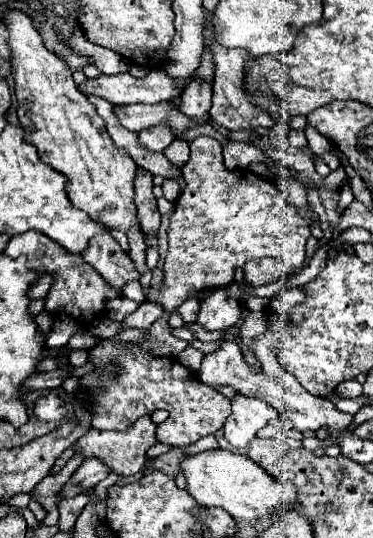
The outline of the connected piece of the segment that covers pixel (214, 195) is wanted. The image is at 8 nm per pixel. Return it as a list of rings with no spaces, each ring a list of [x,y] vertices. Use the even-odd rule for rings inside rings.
[[[198,136],[198,138],[194,138],[194,140],[192,140],[192,142],[190,142],[190,150],[192,150],[192,152],[190,152],[190,160],[188,160],[188,164],[186,164],[186,166],[184,166],[184,168],[182,168],[182,178],[184,178],[184,190],[182,190],[182,194],[180,194],[180,196],[178,196],[178,200],[176,200],[176,208],[174,208],[174,214],[172,214],[172,216],[170,216],[170,226],[168,226],[168,256],[166,256],[166,260],[164,260],[164,286],[162,286],[162,296],[160,296],[160,300],[158,300],[158,304],[160,304],[160,306],[164,306],[164,308],[166,308],[166,314],[164,314],[164,316],[162,316],[162,318],[160,318],[160,320],[156,320],[156,322],[154,322],[154,324],[152,324],[152,326],[150,326],[150,328],[148,328],[148,338],[146,338],[146,340],[144,340],[144,342],[140,342],[140,344],[138,344],[138,346],[140,346],[140,348],[142,348],[142,350],[148,350],[148,352],[152,352],[152,354],[154,354],[154,356],[170,356],[170,358],[176,358],[176,356],[178,356],[178,354],[180,354],[180,352],[182,352],[182,350],[184,350],[184,348],[186,348],[186,346],[188,346],[188,342],[186,342],[186,340],[180,340],[180,338],[176,338],[176,336],[172,336],[172,334],[170,334],[170,326],[168,326],[168,314],[170,314],[170,312],[172,312],[172,310],[176,310],[176,308],[178,308],[178,306],[180,306],[180,304],[182,304],[182,302],[184,302],[184,300],[186,300],[186,298],[188,298],[188,294],[190,294],[190,292],[202,292],[202,290],[208,290],[208,288],[224,288],[224,286],[230,286],[230,284],[232,284],[232,282],[234,282],[234,272],[236,272],[236,268],[242,268],[242,266],[244,266],[244,264],[246,264],[246,262],[248,262],[248,260],[254,260],[254,258],[276,258],[276,260],[282,260],[282,262],[284,262],[284,264],[286,264],[286,268],[288,268],[288,274],[286,274],[286,276],[282,276],[282,278],[278,278],[278,280],[279,280],[279,279],[284,279],[284,278],[285,278],[285,277],[287,277],[287,276],[288,276],[288,275],[289,275],[289,273],[290,273],[290,272],[291,272],[291,271],[292,271],[292,270],[294,270],[294,269],[296,269],[296,268],[300,268],[300,266],[302,266],[302,262],[304,262],[304,256],[306,256],[306,250],[304,250],[304,246],[306,246],[306,238],[308,238],[308,236],[310,236],[310,222],[308,222],[308,220],[306,220],[306,218],[304,218],[304,212],[302,212],[302,210],[298,210],[298,208],[296,208],[296,206],[292,206],[292,204],[290,204],[290,202],[288,202],[288,200],[286,200],[286,194],[284,194],[284,192],[280,192],[280,190],[278,190],[278,186],[276,186],[276,184],[274,184],[274,182],[268,182],[268,180],[264,180],[264,178],[260,178],[260,176],[256,176],[256,174],[254,174],[254,172],[252,172],[252,170],[250,170],[250,168],[234,168],[234,170],[228,170],[228,168],[226,168],[226,166],[224,166],[224,159],[223,159],[223,155],[222,155],[222,146],[220,146],[220,142],[218,142],[218,140],[214,140],[214,138],[208,138],[208,136]]]

